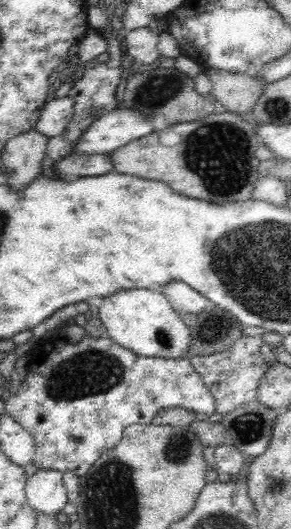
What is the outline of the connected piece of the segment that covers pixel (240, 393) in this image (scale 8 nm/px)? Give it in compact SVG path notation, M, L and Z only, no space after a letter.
M262 336L239 337L230 345L228 351L213 353L207 356L192 356L192 368L200 375L206 390L214 398L214 412L224 416L228 412L234 411L238 406L247 404L256 398L256 385L258 379L266 371L266 362L260 356L260 344Z

